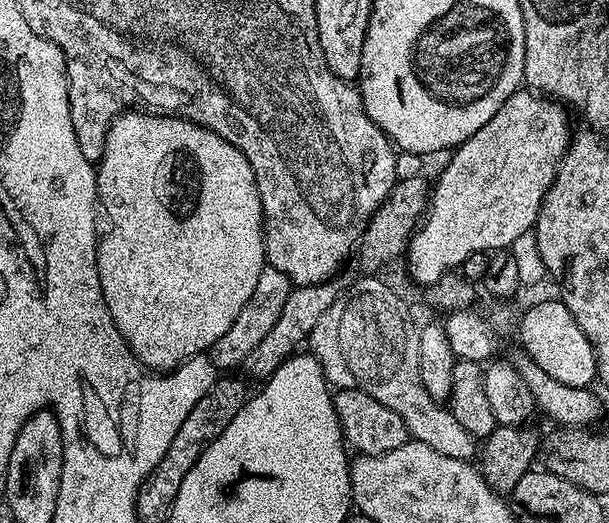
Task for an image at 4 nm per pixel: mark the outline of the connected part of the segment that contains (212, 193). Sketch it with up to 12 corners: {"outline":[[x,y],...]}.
{"outline":[[189,119],[104,134],[106,309],[168,373],[266,266],[250,161]]}

